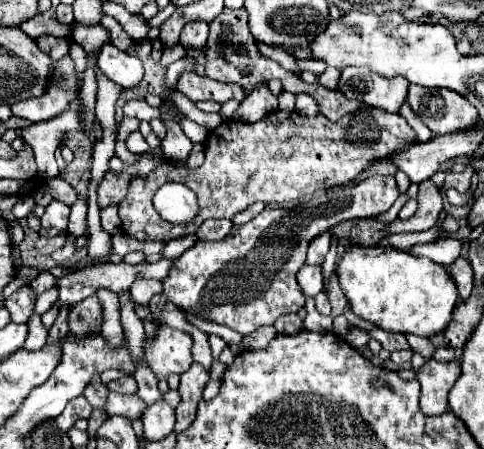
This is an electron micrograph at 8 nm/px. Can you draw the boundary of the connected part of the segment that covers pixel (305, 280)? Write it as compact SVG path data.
M304 265L298 271L298 283L304 291L306 297L314 297L324 289L324 273L322 273L322 265L320 267L312 267L312 265Z

